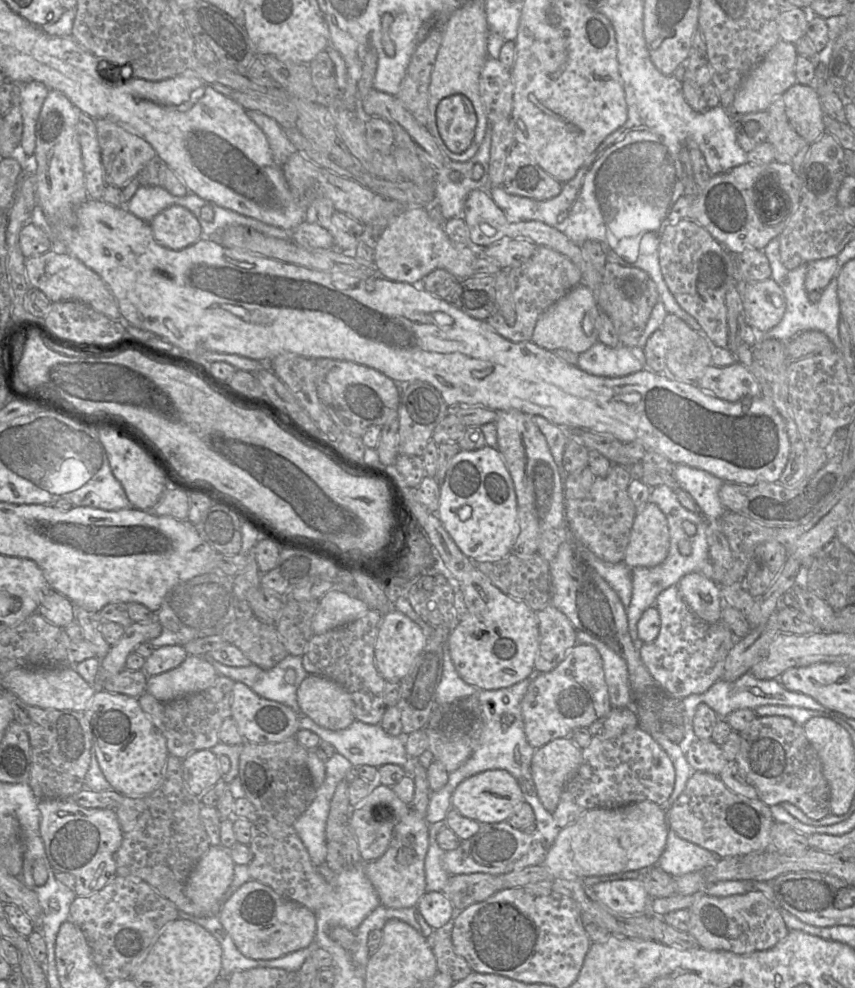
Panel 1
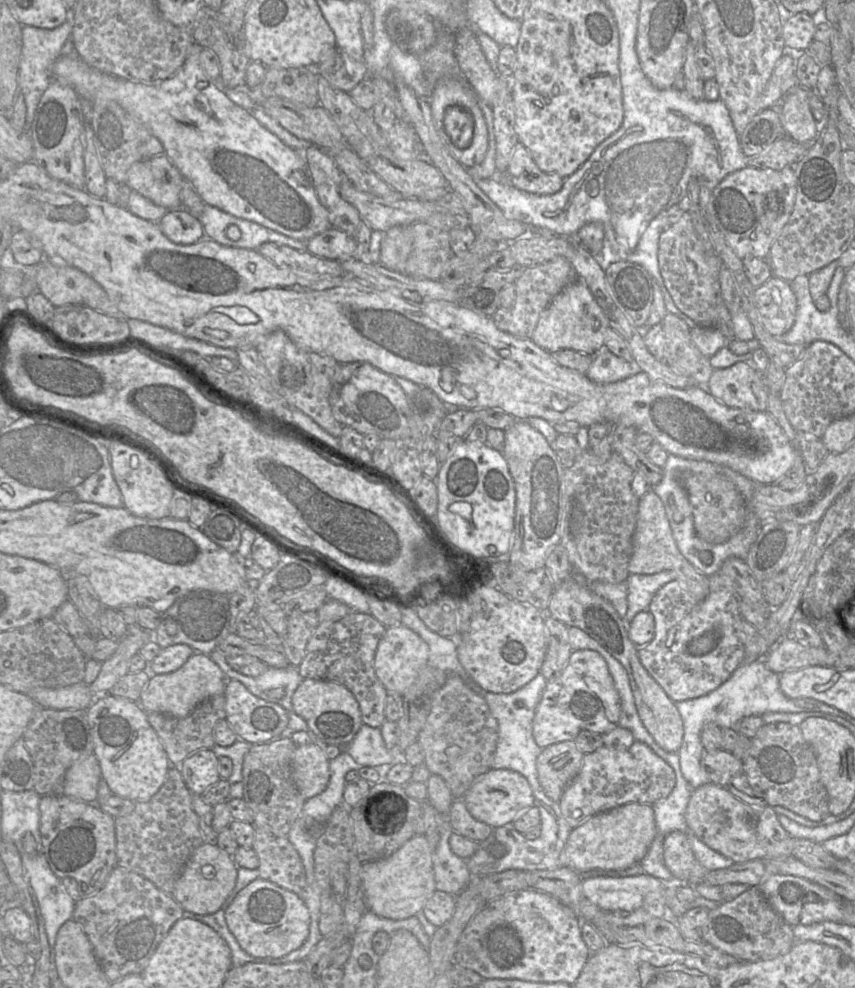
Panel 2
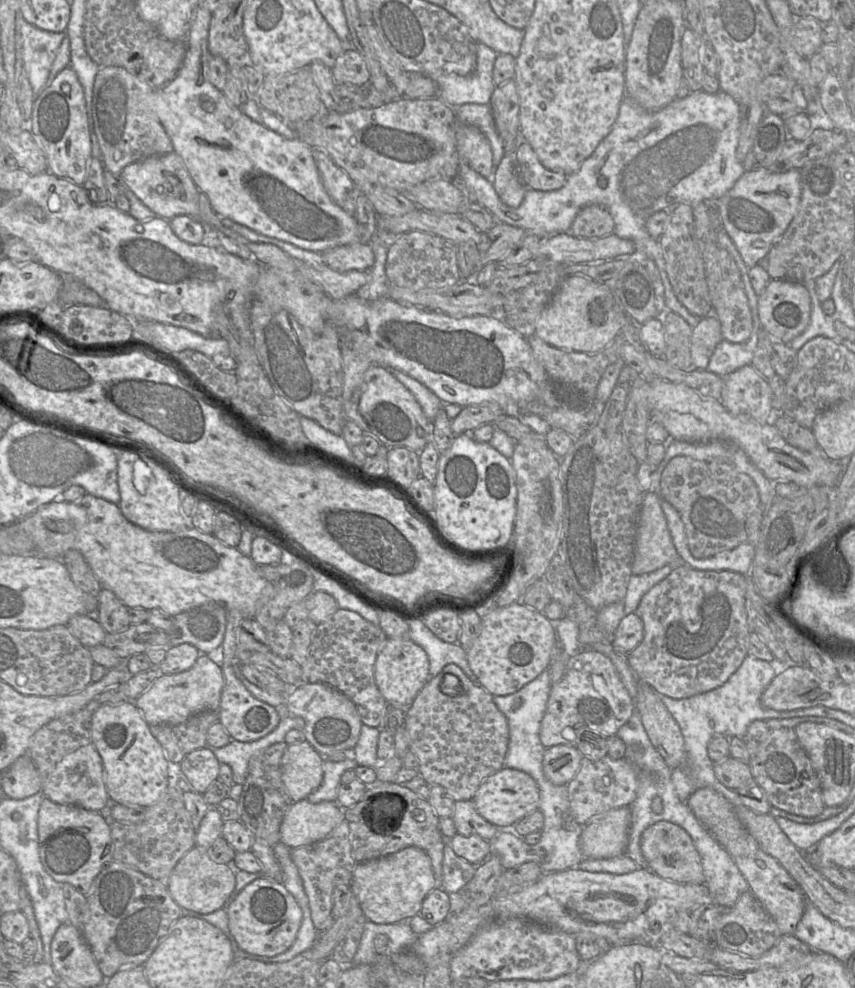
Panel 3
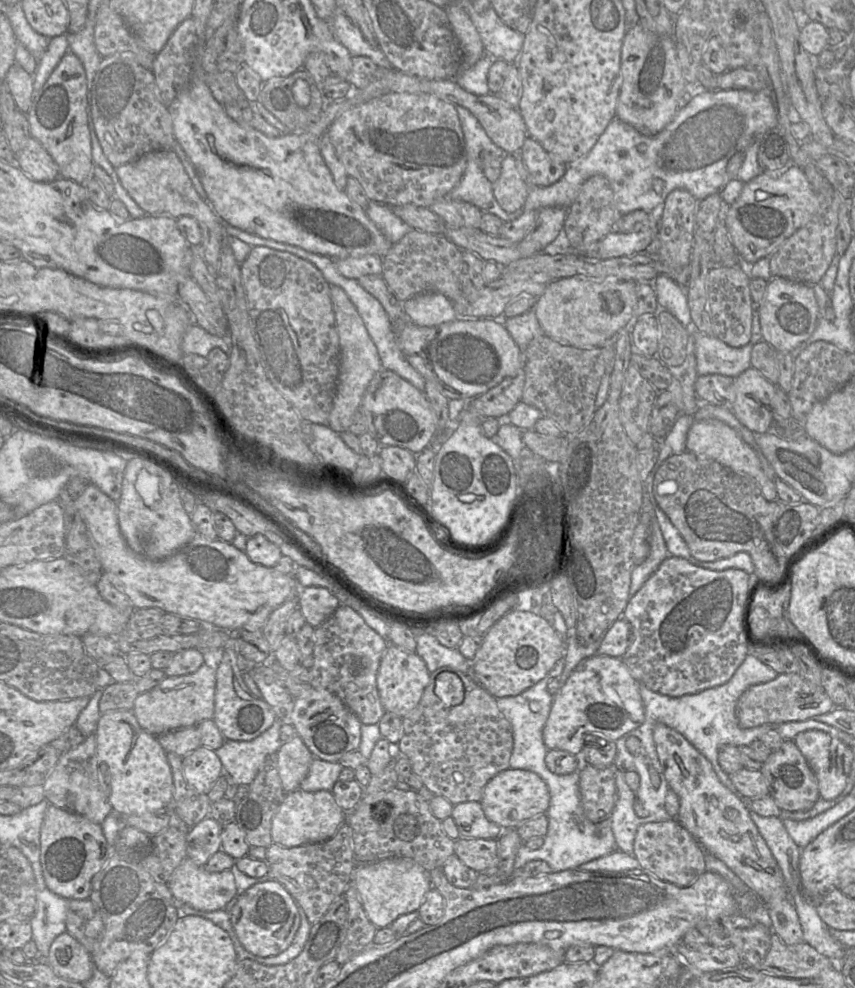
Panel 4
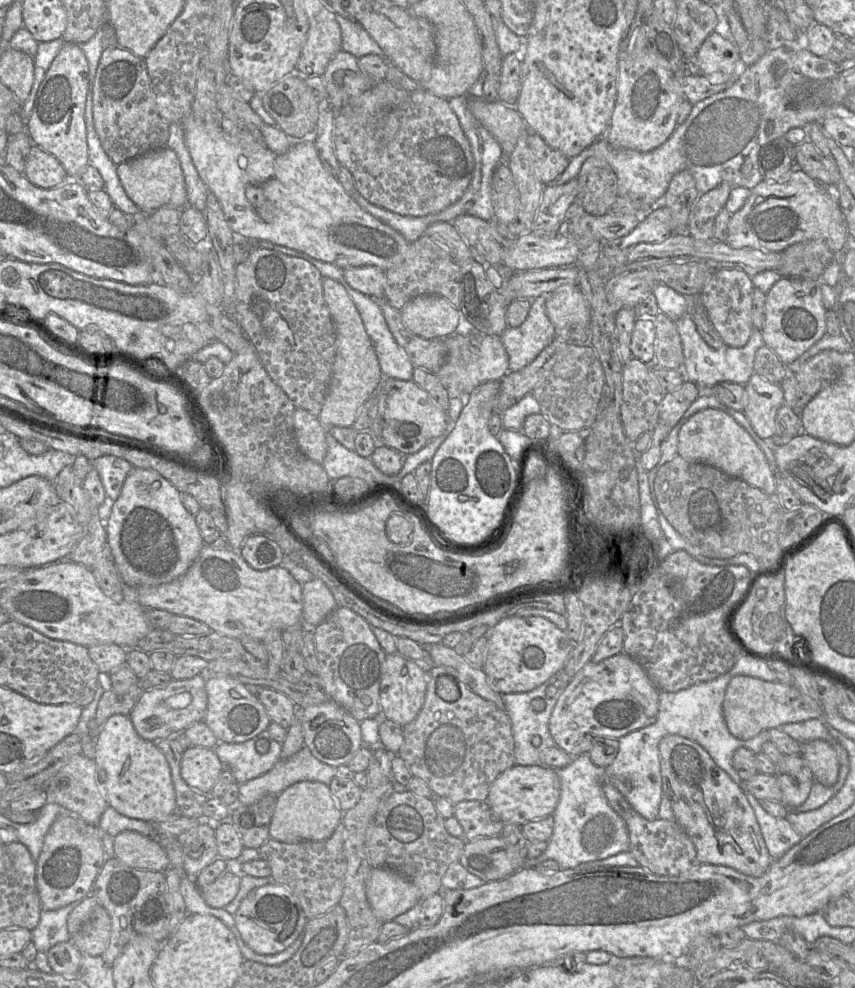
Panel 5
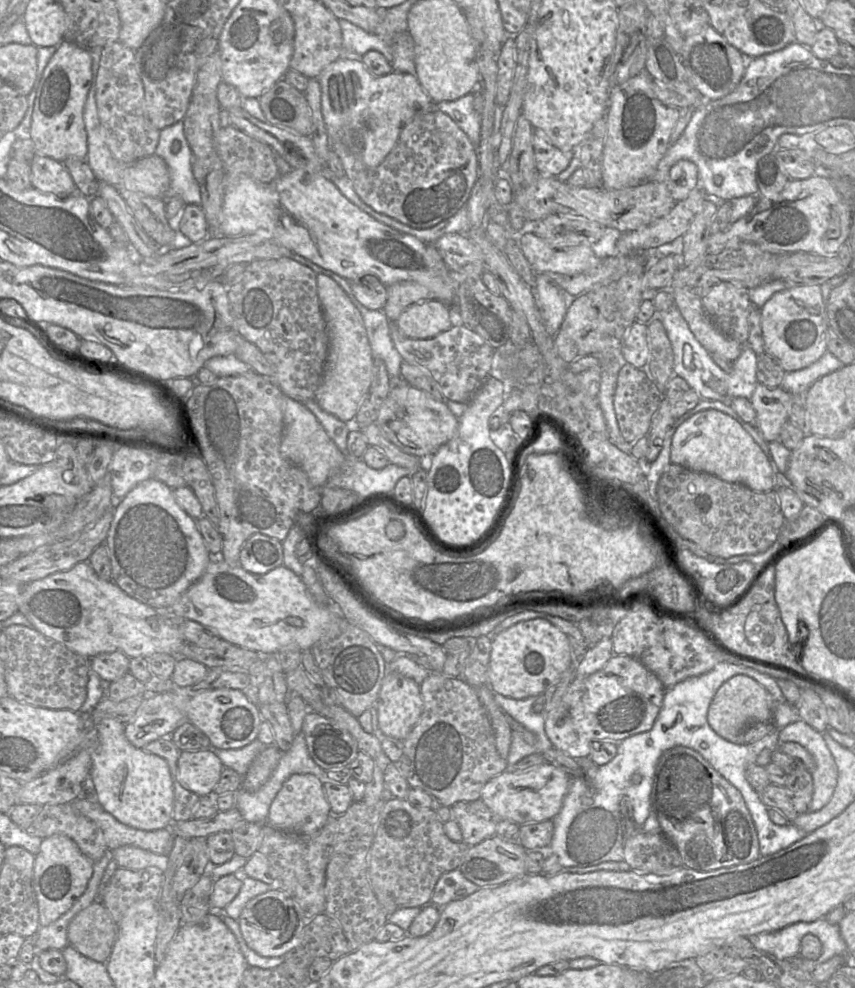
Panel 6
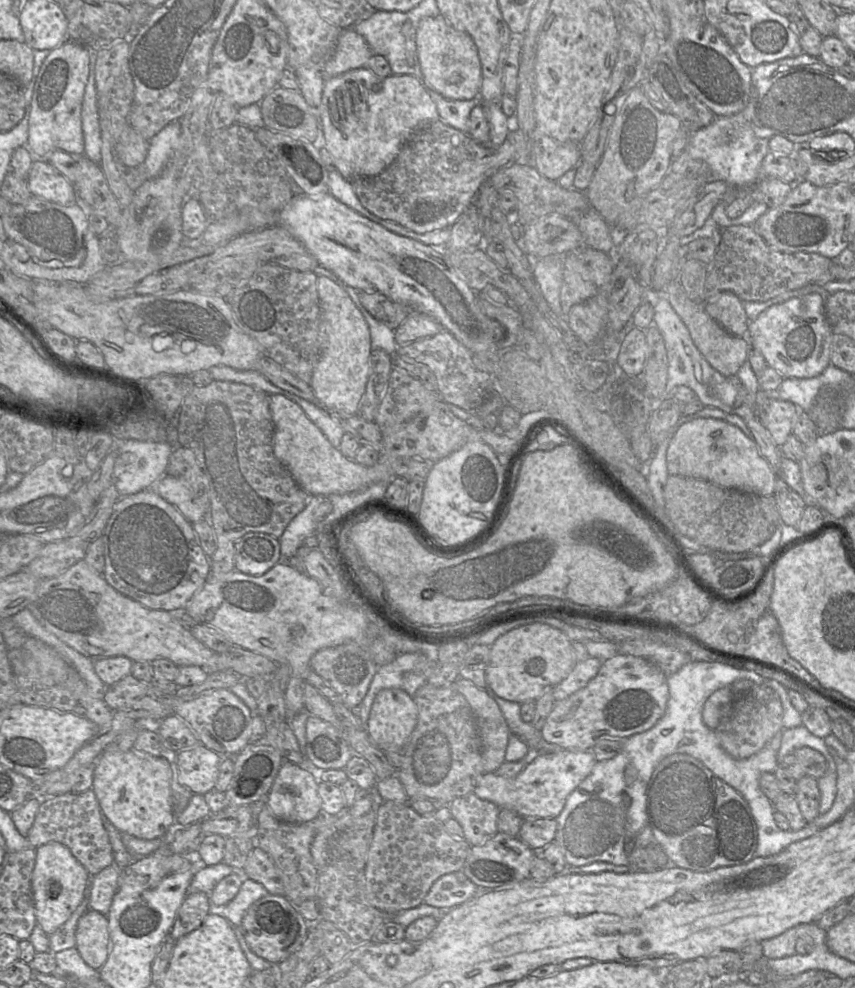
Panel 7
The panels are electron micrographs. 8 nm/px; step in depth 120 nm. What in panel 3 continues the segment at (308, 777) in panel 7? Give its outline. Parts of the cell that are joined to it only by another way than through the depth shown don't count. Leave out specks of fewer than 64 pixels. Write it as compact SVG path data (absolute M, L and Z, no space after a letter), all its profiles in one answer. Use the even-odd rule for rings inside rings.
M335 801L293 802L280 826L280 842L290 849L323 840L344 820L344 809Z

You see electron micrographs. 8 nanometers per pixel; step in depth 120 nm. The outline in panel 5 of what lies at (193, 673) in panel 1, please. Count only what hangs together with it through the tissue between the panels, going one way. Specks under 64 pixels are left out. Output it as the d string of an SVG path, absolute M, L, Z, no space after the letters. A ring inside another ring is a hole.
M198 674L190 679L172 679L163 688L154 688L143 692L129 717L138 735L148 741L173 738L193 723L204 720L208 706L206 677Z

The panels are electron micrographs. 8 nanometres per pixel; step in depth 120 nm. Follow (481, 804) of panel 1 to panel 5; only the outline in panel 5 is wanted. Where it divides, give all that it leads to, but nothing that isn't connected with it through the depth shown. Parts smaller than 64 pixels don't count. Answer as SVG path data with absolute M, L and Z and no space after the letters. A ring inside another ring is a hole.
M514 765L492 783L486 802L504 823L524 825L536 819L552 816L560 799L560 779L557 770L543 766Z

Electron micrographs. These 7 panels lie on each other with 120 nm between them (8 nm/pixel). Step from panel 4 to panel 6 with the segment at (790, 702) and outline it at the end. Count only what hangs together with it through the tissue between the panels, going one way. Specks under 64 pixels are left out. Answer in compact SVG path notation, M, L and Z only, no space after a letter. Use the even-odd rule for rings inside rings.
M735 675L724 682L715 693L707 712L710 727L722 738L737 745L745 744L744 732L755 723L772 723L776 729L782 729L798 720L793 705L783 700L775 700L755 680Z

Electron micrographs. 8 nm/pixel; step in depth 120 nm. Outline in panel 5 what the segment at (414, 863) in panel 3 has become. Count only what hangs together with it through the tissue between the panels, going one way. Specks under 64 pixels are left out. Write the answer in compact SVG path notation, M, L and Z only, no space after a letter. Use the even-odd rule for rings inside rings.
M387 867L370 869L366 894L373 913L382 923L393 921L421 901L418 889Z

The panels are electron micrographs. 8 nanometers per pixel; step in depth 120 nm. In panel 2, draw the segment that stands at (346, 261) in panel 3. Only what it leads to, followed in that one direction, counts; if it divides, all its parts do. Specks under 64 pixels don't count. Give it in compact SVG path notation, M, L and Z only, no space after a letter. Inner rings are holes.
M329 228L307 240L306 251L320 258L339 262L352 258L360 260L355 238L336 228Z

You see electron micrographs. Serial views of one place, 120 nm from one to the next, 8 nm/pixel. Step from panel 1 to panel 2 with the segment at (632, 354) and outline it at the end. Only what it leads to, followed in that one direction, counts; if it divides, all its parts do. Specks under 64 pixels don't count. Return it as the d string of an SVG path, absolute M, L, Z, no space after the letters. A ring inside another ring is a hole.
M603 348L593 356L586 372L587 377L597 384L610 384L624 380L637 370L633 362L628 362Z

